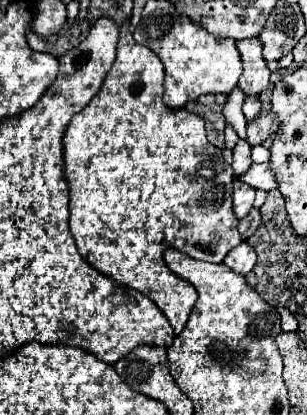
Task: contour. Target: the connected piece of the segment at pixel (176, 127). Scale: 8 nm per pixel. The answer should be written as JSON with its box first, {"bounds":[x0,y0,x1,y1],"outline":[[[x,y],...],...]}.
{"bounds":[63,18,241,334],"outline":[[[129,18],[121,24],[121,34],[119,34],[119,44],[117,44],[117,60],[111,66],[109,74],[105,76],[101,90],[97,92],[97,96],[91,98],[91,102],[77,112],[65,132],[63,138],[63,146],[65,146],[65,178],[69,182],[69,210],[71,210],[71,218],[69,218],[69,228],[71,234],[75,238],[77,250],[79,254],[101,274],[129,286],[135,288],[137,292],[145,294],[147,298],[151,298],[159,310],[167,316],[167,320],[171,322],[175,334],[179,334],[189,318],[189,312],[197,300],[197,290],[193,286],[189,286],[185,280],[177,278],[167,264],[163,262],[163,252],[167,248],[177,248],[181,252],[185,252],[191,258],[197,260],[205,260],[205,262],[223,262],[223,258],[227,256],[229,250],[233,250],[237,244],[241,244],[241,236],[237,230],[237,216],[233,214],[233,206],[231,206],[231,194],[233,194],[233,168],[231,168],[231,150],[219,150],[215,148],[207,136],[205,136],[205,120],[201,120],[197,114],[191,114],[183,108],[179,110],[169,110],[163,104],[163,64],[157,58],[155,52],[151,52],[147,46],[141,46],[133,40],[133,34],[129,34]]]}

